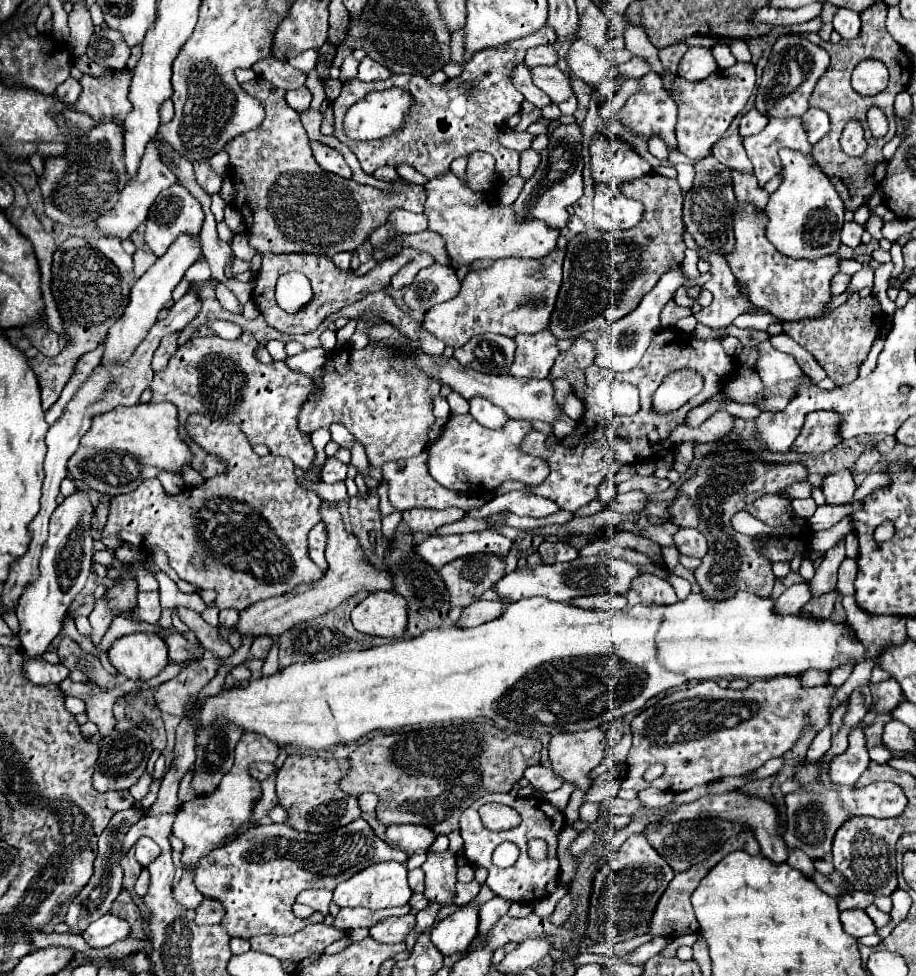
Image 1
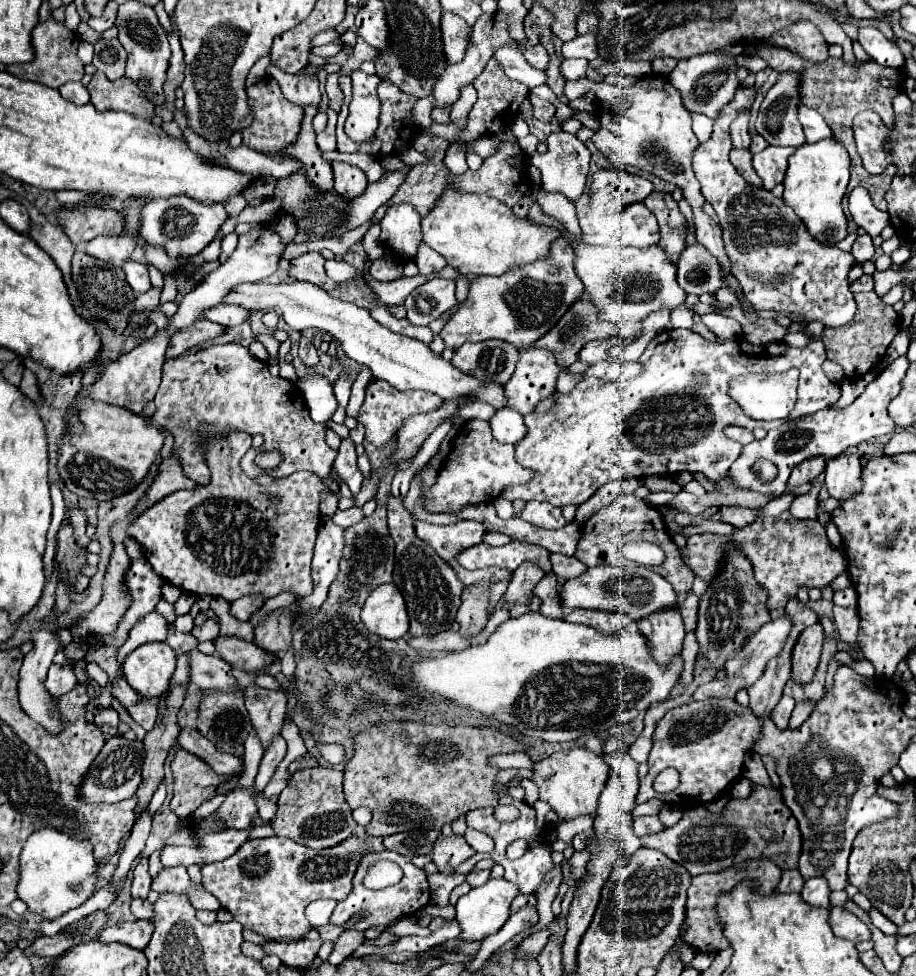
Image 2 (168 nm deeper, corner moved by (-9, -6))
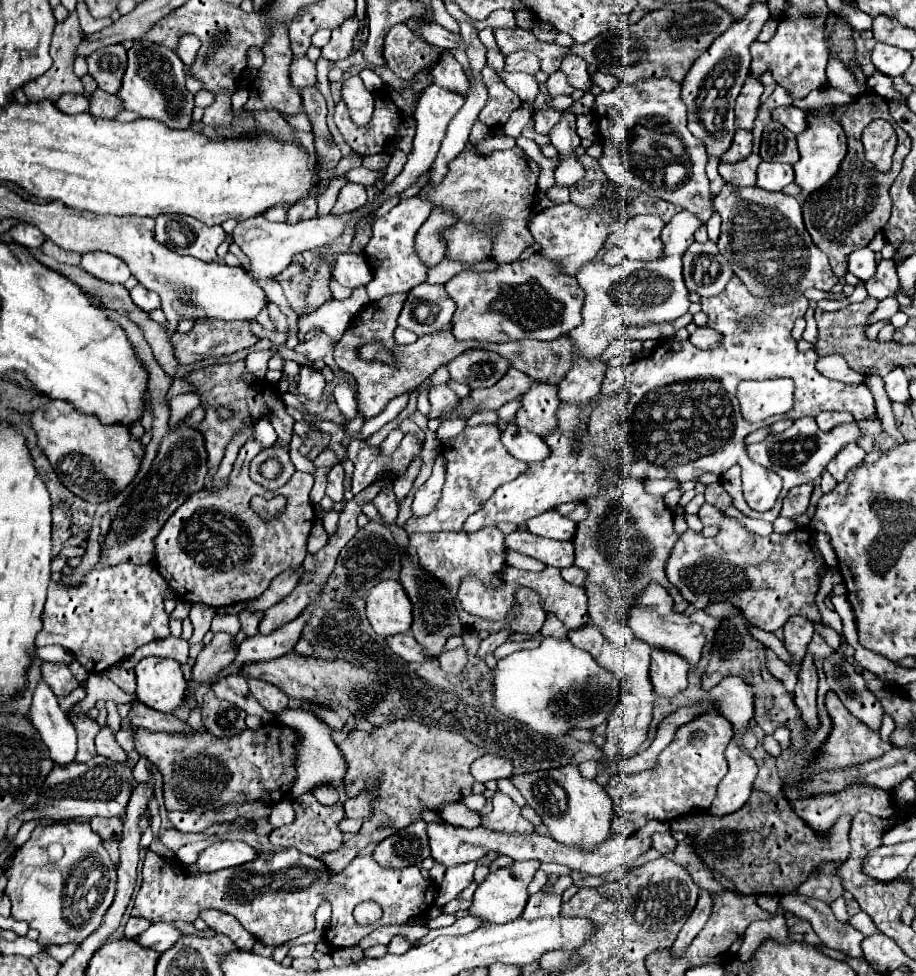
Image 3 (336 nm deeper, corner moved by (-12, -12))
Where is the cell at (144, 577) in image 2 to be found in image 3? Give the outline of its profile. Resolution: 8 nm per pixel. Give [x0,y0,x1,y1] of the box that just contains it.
[36,563,170,673]

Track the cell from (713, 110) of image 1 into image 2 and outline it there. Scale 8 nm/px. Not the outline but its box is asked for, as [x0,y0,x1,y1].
[693,85,855,327]

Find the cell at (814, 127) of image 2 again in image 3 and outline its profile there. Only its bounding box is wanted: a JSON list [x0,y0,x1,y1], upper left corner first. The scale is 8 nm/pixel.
[772,107,806,133]

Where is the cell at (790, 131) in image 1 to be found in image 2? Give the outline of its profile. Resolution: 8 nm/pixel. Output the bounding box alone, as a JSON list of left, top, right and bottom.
[753,145,795,189]

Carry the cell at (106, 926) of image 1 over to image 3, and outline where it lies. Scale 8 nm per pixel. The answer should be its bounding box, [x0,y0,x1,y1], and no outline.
[136,923,182,953]

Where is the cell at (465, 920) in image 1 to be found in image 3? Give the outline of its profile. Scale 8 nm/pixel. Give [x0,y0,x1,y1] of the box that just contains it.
[468,861,540,923]

